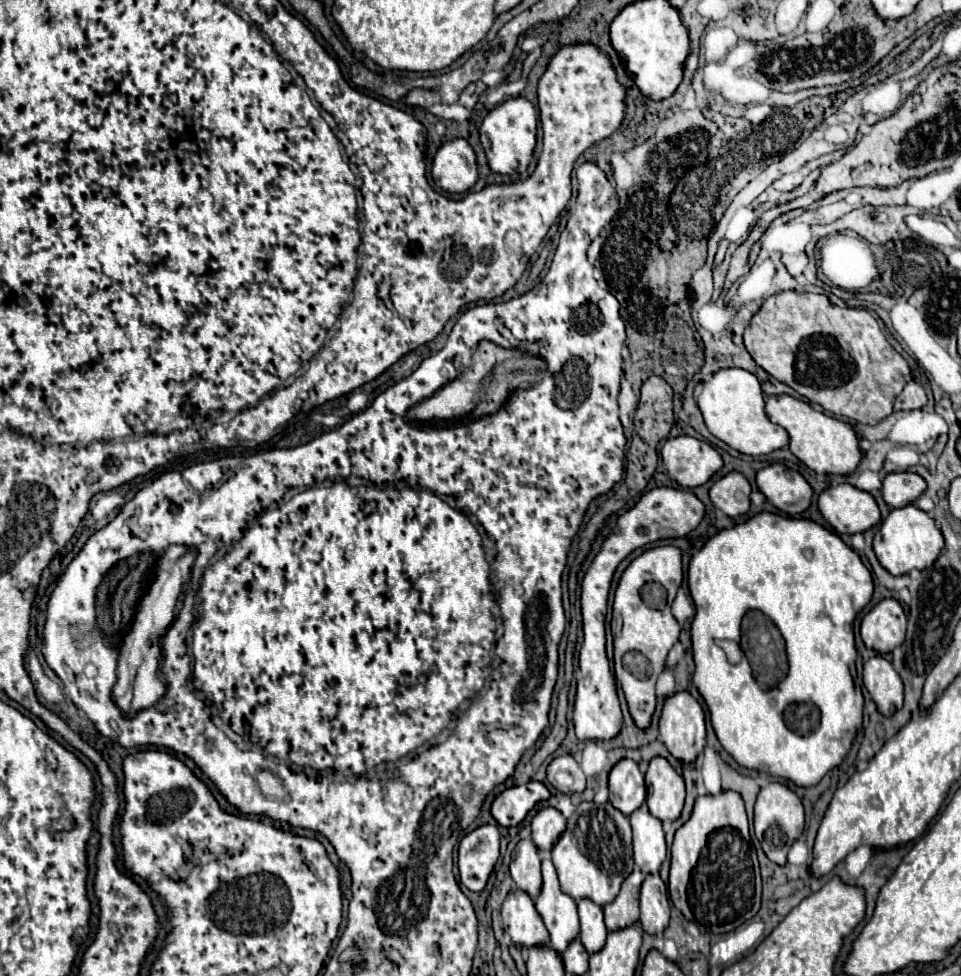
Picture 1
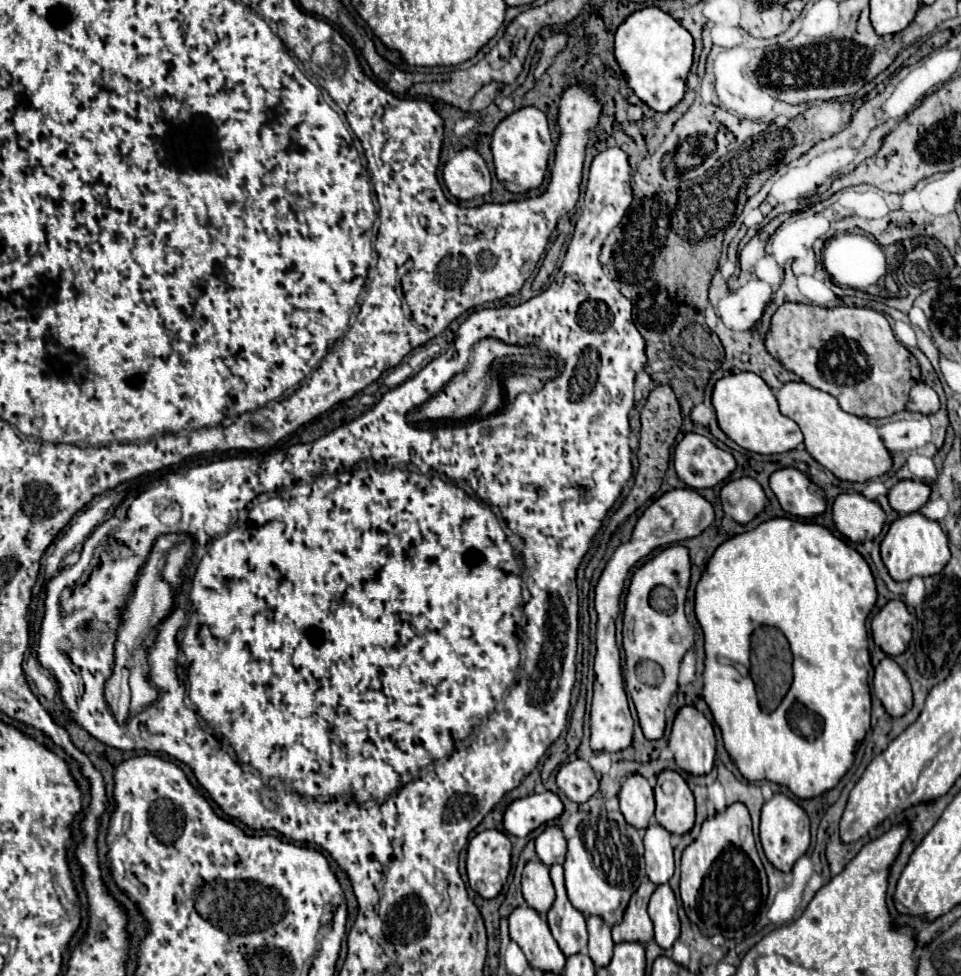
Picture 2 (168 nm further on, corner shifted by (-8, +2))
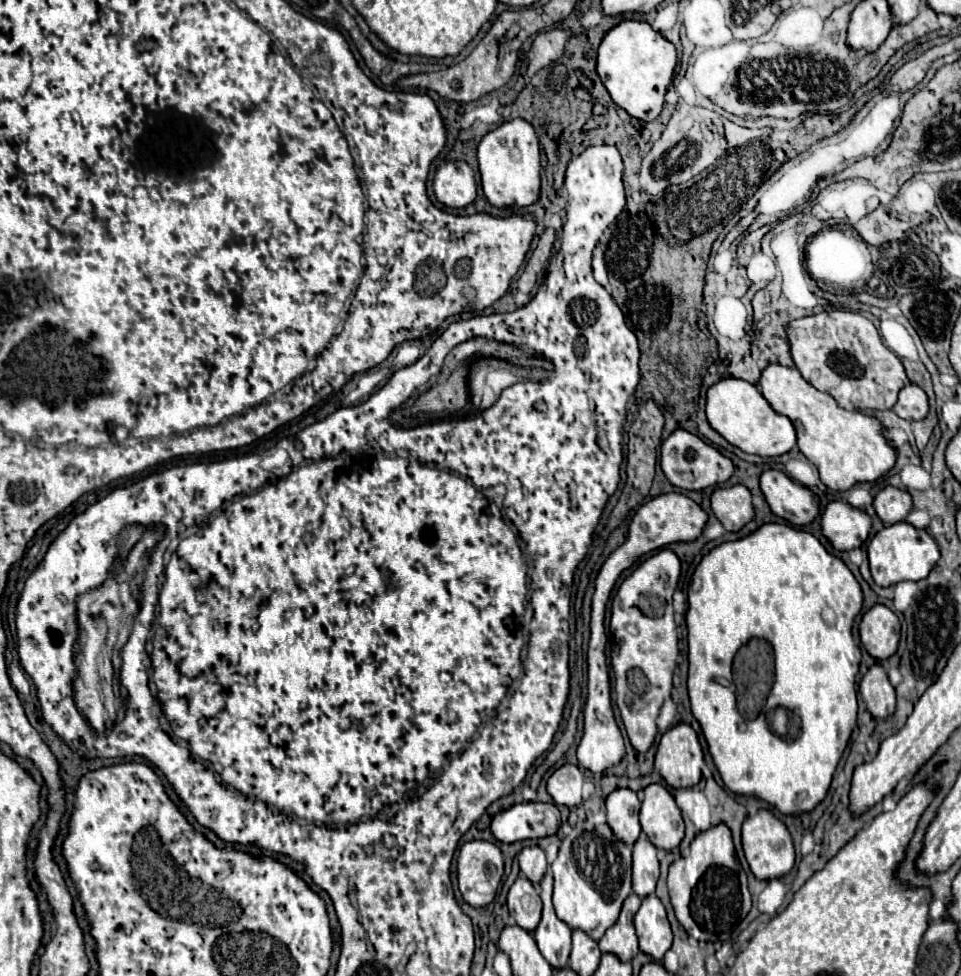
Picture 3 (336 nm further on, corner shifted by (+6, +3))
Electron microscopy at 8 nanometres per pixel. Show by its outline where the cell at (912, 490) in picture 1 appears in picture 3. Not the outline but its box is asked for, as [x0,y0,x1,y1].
[874,486,912,526]

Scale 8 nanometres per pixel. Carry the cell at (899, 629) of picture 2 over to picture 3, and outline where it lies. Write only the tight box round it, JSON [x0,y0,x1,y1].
[858,604,900,660]

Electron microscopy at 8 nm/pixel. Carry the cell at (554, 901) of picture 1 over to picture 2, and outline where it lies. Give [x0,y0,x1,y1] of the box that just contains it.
[548,865,588,957]

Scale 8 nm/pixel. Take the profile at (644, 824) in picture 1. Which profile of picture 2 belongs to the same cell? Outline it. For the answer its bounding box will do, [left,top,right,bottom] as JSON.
[644,821,674,885]

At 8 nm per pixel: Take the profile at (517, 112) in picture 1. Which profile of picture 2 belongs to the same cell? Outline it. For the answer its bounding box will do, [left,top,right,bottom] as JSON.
[492,107,552,193]

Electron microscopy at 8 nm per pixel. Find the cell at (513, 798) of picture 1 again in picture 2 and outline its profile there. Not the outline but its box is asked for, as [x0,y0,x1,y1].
[504,791,564,837]

